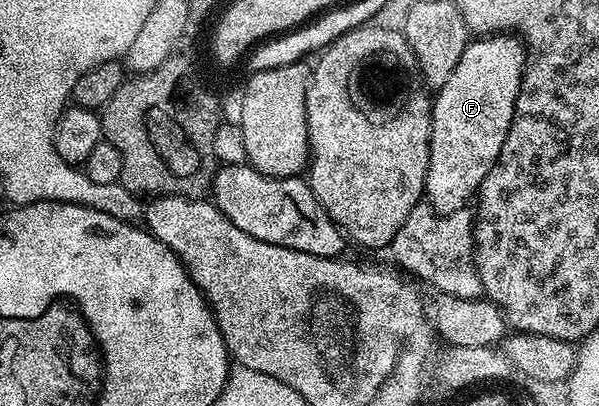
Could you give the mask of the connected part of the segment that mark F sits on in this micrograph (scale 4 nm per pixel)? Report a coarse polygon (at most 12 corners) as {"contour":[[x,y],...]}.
{"contour":[[468,41],[431,103],[426,205],[464,209],[515,114],[525,47]]}

